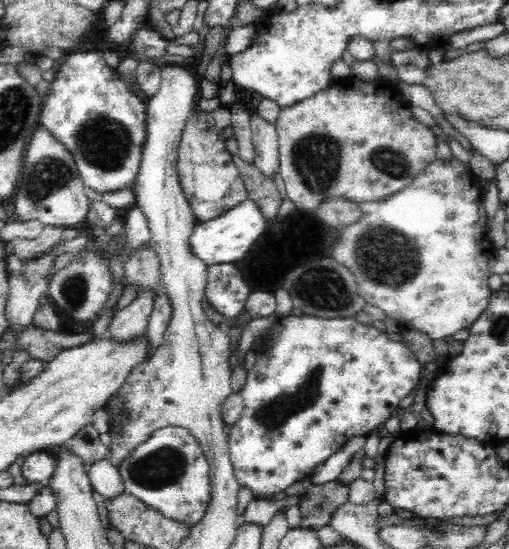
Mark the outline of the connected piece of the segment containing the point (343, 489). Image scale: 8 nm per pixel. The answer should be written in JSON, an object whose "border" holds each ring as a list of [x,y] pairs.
{"border":[[[331,481],[323,485],[310,484],[297,504],[303,529],[320,529],[330,524],[337,509],[348,502],[349,489],[344,483]]]}

